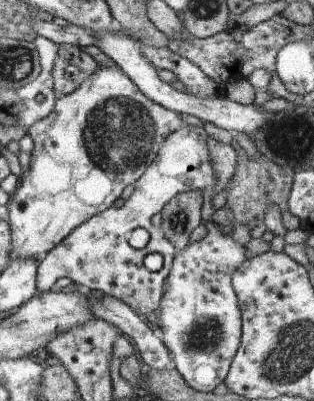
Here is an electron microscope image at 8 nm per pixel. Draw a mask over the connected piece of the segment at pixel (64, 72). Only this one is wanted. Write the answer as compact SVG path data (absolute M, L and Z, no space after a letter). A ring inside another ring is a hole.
M60 45L53 69L54 89L58 95L72 93L96 70L96 60L76 45Z

